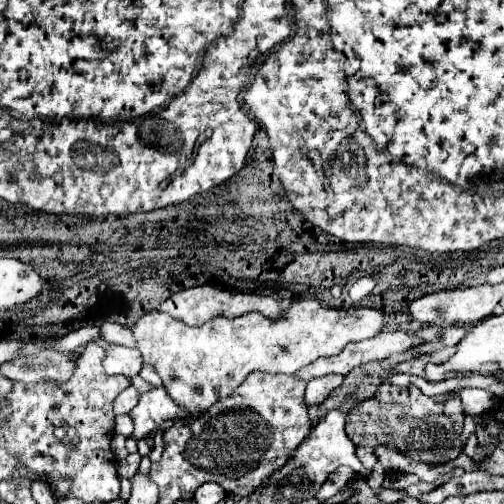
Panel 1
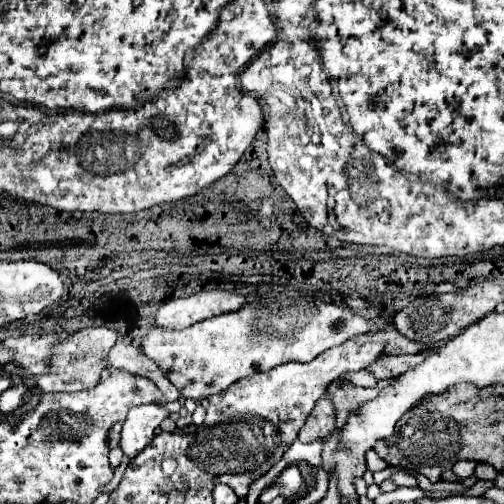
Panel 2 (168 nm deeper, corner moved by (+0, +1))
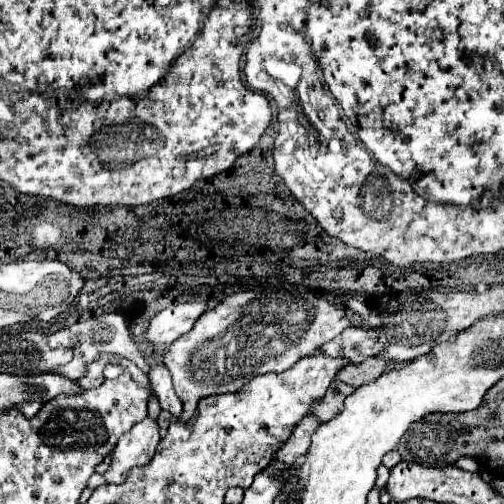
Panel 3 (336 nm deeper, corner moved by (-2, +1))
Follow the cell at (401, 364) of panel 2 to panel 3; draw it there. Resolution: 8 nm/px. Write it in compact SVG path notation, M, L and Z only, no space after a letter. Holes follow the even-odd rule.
M374 356L362 364L348 364L344 366L340 372L338 372L338 380L358 388L358 386L364 386L364 384L370 384L374 382L378 376L382 376L386 370L390 370L394 366L392 360L386 360L386 358L380 358L380 356Z

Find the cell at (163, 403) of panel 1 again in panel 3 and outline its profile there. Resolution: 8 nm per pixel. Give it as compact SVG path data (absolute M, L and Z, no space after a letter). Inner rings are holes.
M150 416L140 420L132 430L120 436L110 470L106 472L106 480L110 484L124 482L124 474L134 466L144 466L154 456L154 450L160 442L158 422Z

